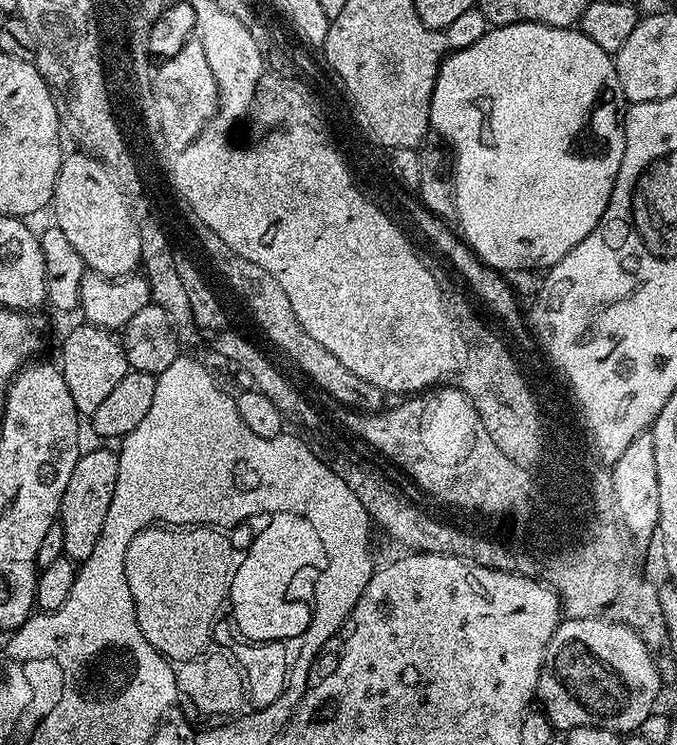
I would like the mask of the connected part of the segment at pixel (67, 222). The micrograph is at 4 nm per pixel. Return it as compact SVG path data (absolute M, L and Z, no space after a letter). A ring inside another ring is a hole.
M76 150L73 156L65 155L61 159L50 212L56 215L55 227L60 228L62 234L66 234L66 239L73 244L74 250L82 254L85 269L109 278L119 278L131 276L141 267L140 232L130 201L108 167L87 151Z

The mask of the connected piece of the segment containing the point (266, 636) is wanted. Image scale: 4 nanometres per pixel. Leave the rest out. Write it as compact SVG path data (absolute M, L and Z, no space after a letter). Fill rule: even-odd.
M294 516L267 517L268 525L256 536L256 541L248 548L248 553L239 557L234 574L234 582L228 591L227 603L232 604L232 620L248 642L281 641L303 637L310 626L312 617L312 599L317 595L322 584L322 572L316 569L316 564L326 566L330 562L330 548L322 542L317 542L312 528L294 518Z

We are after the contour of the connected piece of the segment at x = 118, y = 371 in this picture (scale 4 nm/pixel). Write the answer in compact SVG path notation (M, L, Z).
M80 322L77 328L69 330L64 349L60 352L58 367L64 373L66 386L70 386L70 398L74 398L74 406L84 418L91 418L94 410L98 410L99 404L130 370L123 339L111 328L99 328L87 322Z

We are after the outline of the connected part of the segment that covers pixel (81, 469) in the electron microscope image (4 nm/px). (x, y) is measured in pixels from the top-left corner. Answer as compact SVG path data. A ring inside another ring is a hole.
M96 448L93 452L85 451L74 466L74 474L70 474L70 482L66 482L66 490L62 494L58 523L62 526L62 546L64 555L73 562L83 562L90 558L94 546L98 546L98 538L102 534L102 526L106 526L106 510L110 510L110 502L114 502L114 486L118 482L118 455L108 448Z

